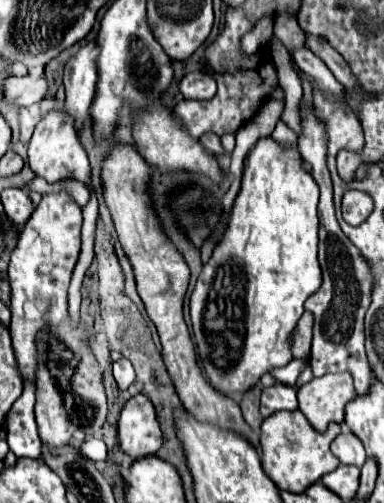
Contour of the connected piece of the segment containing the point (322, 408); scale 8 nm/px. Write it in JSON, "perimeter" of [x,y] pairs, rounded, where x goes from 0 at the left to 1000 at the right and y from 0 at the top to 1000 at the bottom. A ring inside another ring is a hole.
{"perimeter":[[[872,742],[810,753],[773,773],[779,817],[841,861],[862,837],[893,841],[898,805],[919,793],[924,769],[909,742]]]}

